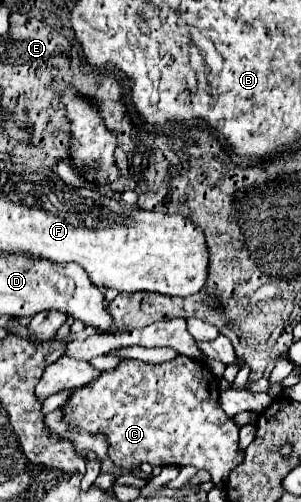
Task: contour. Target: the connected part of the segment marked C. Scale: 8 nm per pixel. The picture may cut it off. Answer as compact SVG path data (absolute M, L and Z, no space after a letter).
M177 357L169 363L149 365L135 359L125 359L115 371L101 373L101 377L85 387L77 389L63 405L65 421L81 427L89 433L103 433L109 439L109 457L117 467L135 469L141 463L149 465L193 465L211 473L215 485L225 485L229 473L243 463L243 451L239 449L239 425L233 417L227 417L219 405L219 383L209 371L207 363Z

